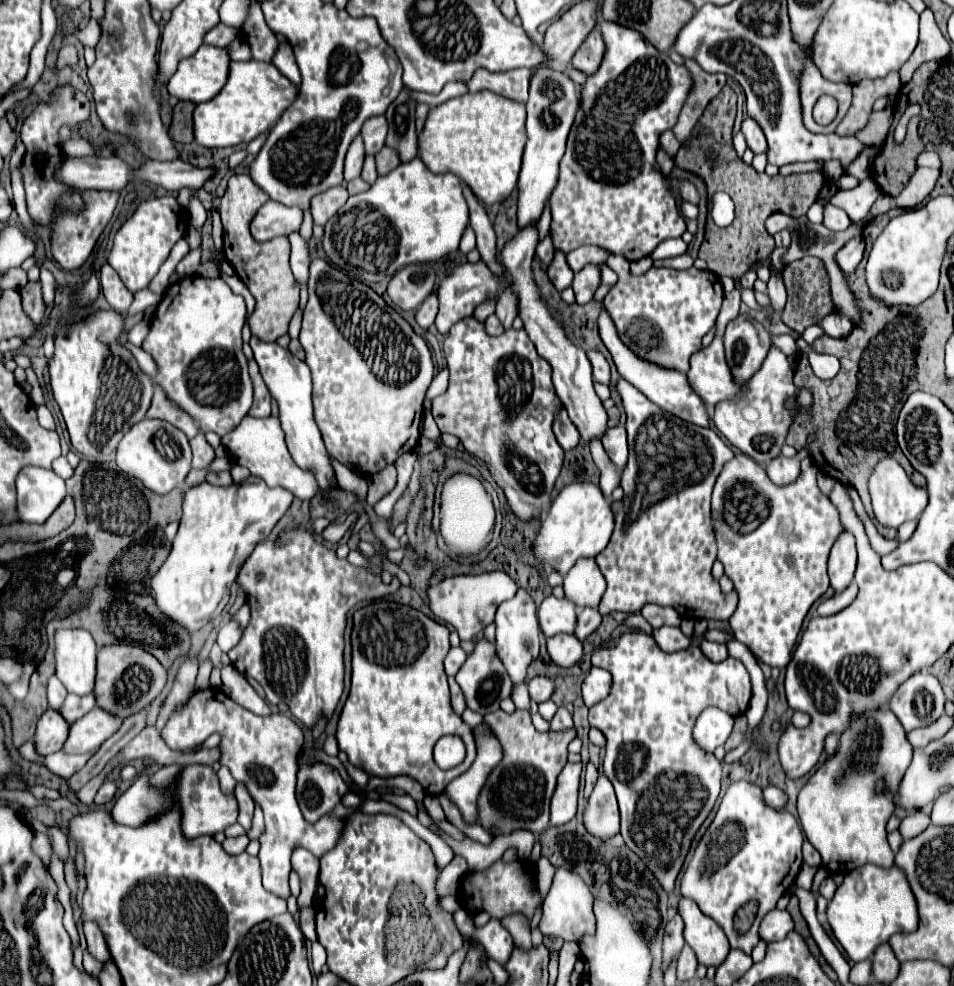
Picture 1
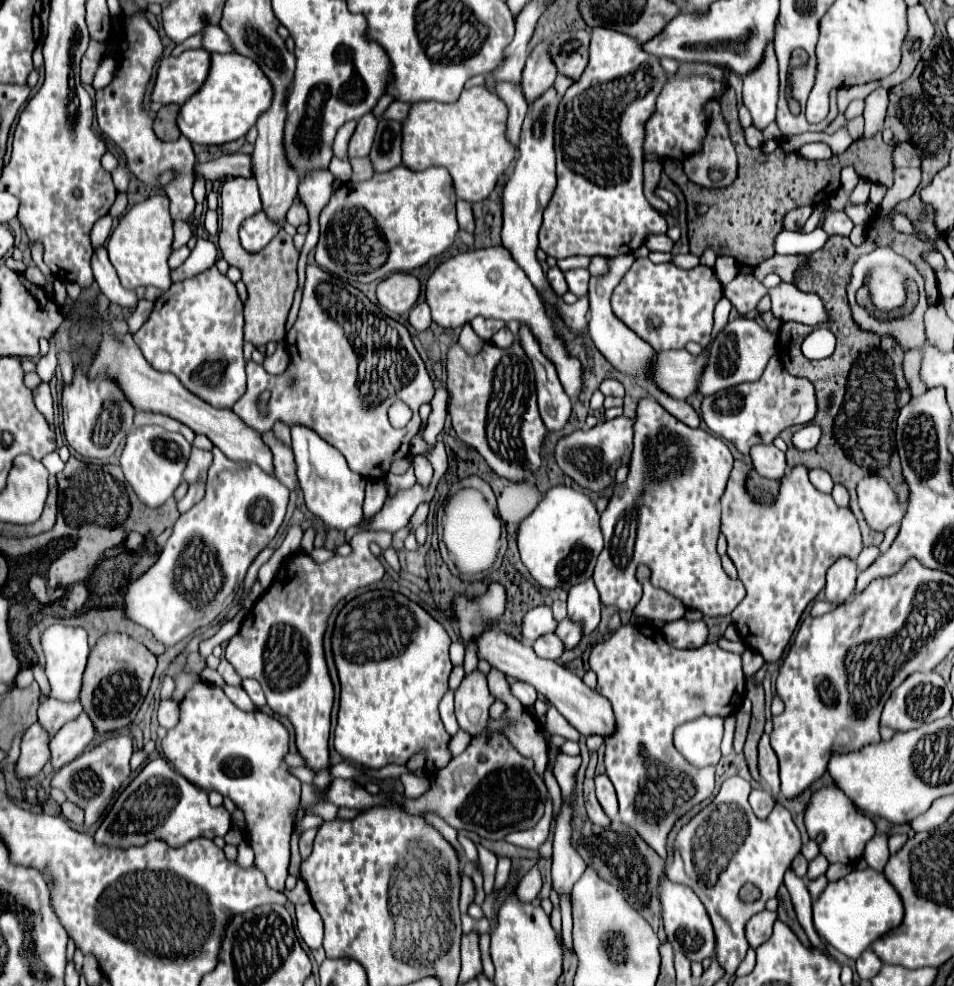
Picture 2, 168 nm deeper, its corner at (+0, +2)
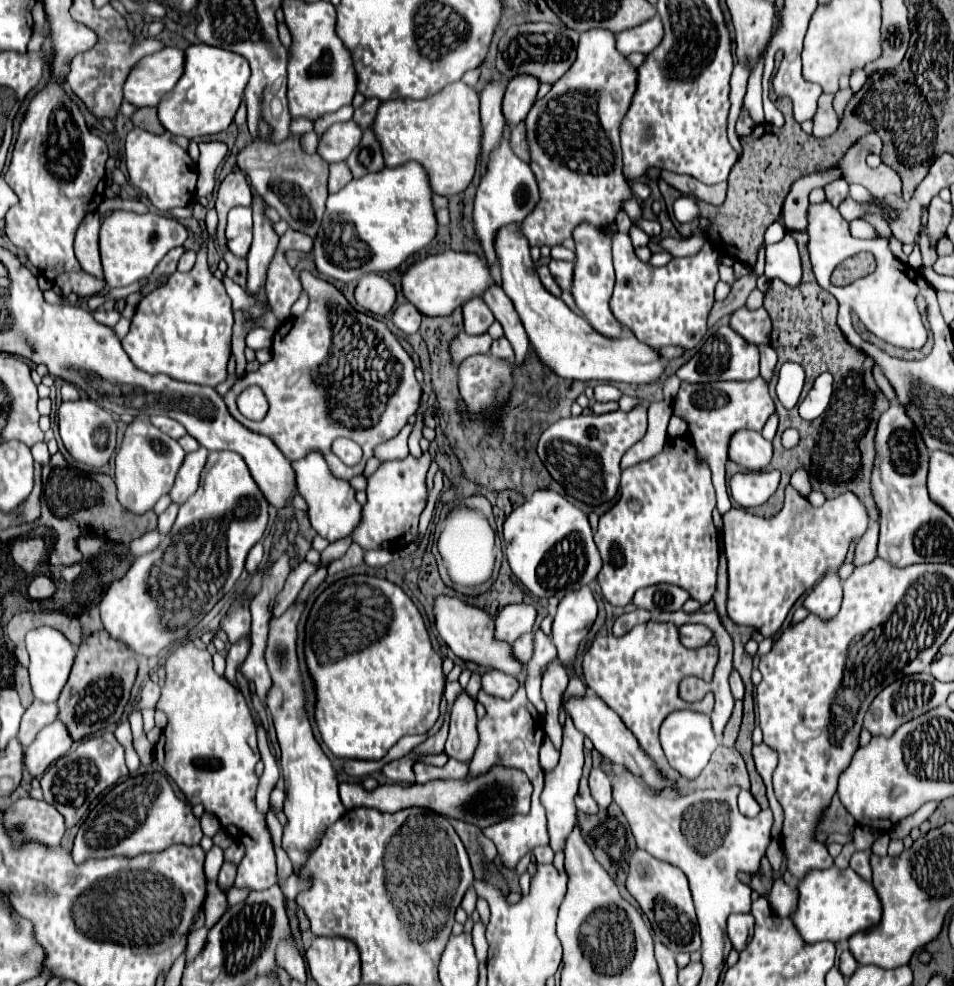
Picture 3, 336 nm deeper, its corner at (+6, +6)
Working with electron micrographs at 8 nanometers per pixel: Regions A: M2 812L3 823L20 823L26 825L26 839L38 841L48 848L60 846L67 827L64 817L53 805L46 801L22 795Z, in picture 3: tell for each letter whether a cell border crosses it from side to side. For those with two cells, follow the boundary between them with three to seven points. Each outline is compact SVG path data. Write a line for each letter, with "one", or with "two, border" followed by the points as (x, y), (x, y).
A: one

